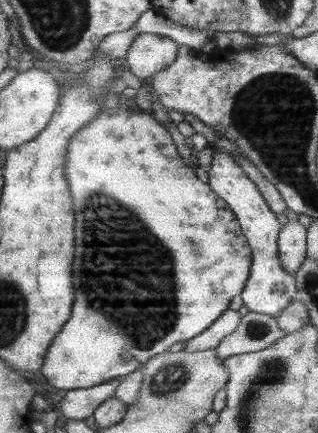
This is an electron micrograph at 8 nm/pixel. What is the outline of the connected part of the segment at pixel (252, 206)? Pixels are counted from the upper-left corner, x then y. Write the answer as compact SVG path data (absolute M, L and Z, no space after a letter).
M217 151L214 156L213 168L209 173L212 188L232 207L239 215L239 221L243 225L245 234L254 251L255 262L252 269L251 280L247 289L242 294L244 304L250 310L262 314L271 314L279 317L280 314L297 300L298 281L294 275L284 267L279 248L280 236L283 225L278 220L278 213L273 211L263 191L256 182L240 167L240 164L232 154Z

